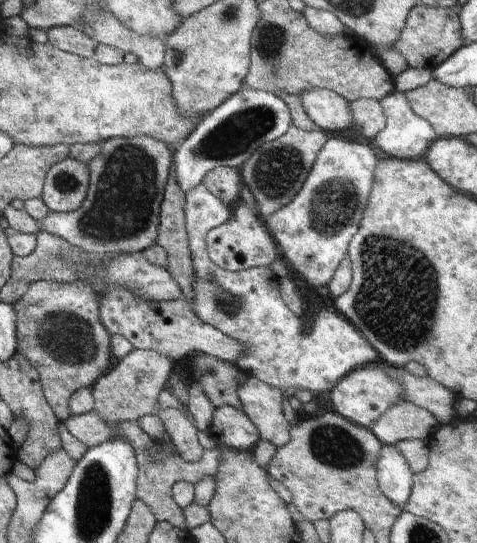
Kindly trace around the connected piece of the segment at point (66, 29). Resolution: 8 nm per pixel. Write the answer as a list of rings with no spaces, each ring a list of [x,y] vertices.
[[[55,26],[47,30],[48,42],[64,52],[93,58],[98,41],[75,26]]]

